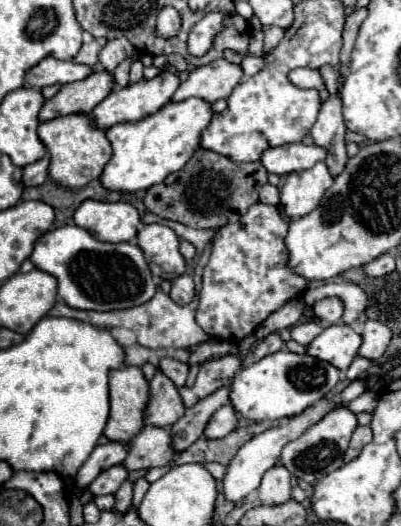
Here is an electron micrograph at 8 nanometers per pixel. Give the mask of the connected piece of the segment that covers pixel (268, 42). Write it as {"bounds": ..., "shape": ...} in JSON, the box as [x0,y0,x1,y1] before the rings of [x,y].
{"bounds":[262,25,284,51],"shape":[[[272,25],[272,27],[264,27],[262,29],[264,31],[264,51],[270,51],[272,47],[276,47],[278,43],[280,43],[280,39],[284,37],[284,29],[280,29],[280,27],[276,27],[276,25]]]}

